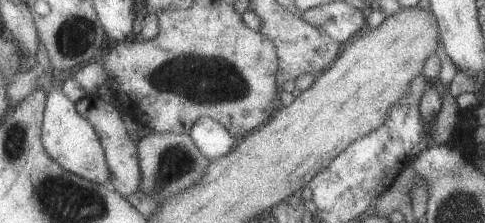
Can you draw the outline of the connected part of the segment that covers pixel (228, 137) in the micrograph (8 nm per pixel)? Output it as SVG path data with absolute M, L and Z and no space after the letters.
M208 116L196 121L190 135L211 160L227 156L239 143L239 139L223 123Z

